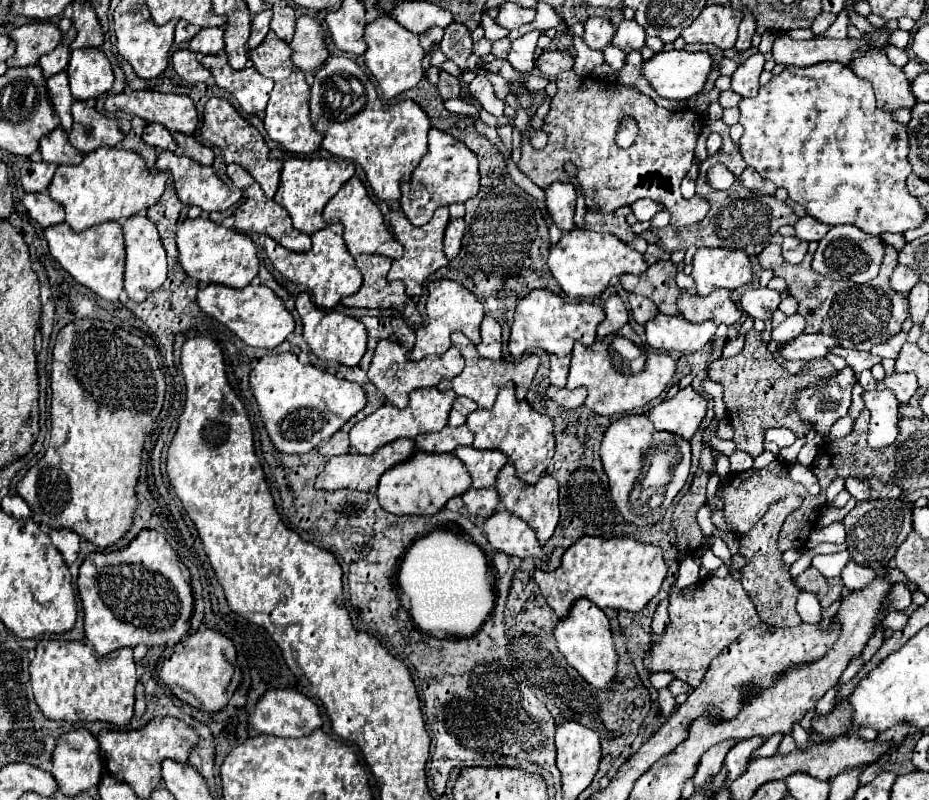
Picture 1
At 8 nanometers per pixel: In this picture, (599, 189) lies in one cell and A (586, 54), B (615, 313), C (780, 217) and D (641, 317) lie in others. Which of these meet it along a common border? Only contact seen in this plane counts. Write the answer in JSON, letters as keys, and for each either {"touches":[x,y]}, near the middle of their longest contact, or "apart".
{"A":{"touches":[580,74]},"B":"apart","C":{"touches":[694,223]},"D":"apart"}

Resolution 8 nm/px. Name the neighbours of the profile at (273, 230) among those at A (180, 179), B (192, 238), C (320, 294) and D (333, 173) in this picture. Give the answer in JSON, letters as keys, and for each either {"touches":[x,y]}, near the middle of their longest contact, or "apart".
{"A":{"touches":[239,190]},"B":{"touches":[240,231]},"C":{"touches":[291,249]},"D":{"touches":[290,217]}}

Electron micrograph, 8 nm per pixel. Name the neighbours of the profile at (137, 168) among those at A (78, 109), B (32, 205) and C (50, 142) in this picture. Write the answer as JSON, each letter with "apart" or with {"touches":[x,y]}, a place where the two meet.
{"A":{"touches":[101,147]},"B":{"touches":[58,203]},"C":{"touches":[72,164]}}

